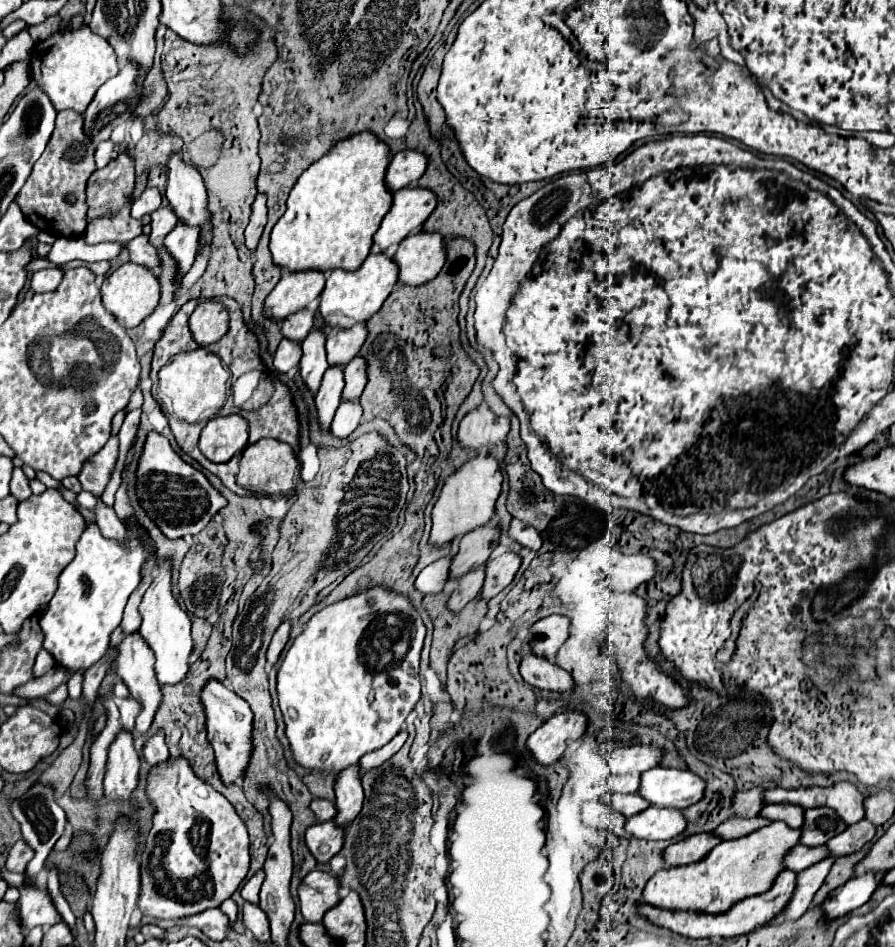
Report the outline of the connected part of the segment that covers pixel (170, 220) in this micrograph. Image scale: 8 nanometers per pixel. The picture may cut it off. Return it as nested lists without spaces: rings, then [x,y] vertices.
[[[165,205],[165,207],[159,207],[157,211],[151,213],[151,243],[155,247],[161,247],[163,245],[163,237],[177,225],[175,221],[175,213],[171,213],[171,207]]]

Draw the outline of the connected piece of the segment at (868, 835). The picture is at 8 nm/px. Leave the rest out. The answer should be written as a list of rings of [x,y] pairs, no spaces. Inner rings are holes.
[[[861,819],[859,823],[849,825],[841,835],[827,841],[827,847],[831,849],[831,853],[851,855],[859,851],[865,843],[869,843],[875,837],[875,833],[877,833],[877,825],[871,825],[871,821]]]

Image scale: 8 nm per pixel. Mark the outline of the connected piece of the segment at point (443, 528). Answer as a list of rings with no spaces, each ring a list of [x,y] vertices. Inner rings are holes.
[[[477,455],[463,463],[459,469],[455,469],[445,479],[441,495],[433,507],[431,543],[443,545],[447,541],[453,541],[461,533],[469,533],[475,527],[489,523],[495,513],[495,501],[501,493],[501,483],[503,483],[501,465],[491,455]]]

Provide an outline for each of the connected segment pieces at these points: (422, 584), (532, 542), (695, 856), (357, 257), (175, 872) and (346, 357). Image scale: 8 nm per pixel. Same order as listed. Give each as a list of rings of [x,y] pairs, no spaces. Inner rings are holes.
[[[439,559],[431,565],[427,565],[417,581],[415,581],[415,587],[421,591],[421,593],[441,593],[445,583],[449,581],[449,567],[451,567],[451,559]]]
[[[513,519],[511,521],[511,529],[509,529],[509,535],[519,541],[523,547],[529,547],[533,551],[539,551],[541,549],[541,535],[527,523],[519,521],[519,519]]]
[[[699,833],[693,837],[687,837],[671,847],[667,847],[665,851],[665,861],[671,867],[679,867],[679,865],[691,865],[701,861],[703,857],[707,857],[707,853],[711,853],[711,849],[721,841],[721,837],[713,835],[713,833]]]
[[[371,131],[357,133],[353,137],[337,141],[335,149],[331,149],[331,153],[323,155],[309,169],[305,169],[303,175],[297,179],[295,187],[291,189],[287,199],[287,211],[277,221],[271,233],[269,249],[273,253],[273,261],[289,271],[299,269],[327,271],[337,267],[359,269],[359,265],[371,251],[373,235],[377,233],[383,217],[387,215],[393,203],[393,193],[385,185],[385,171],[389,167],[389,161],[391,151]]]
[[[183,757],[169,759],[163,767],[153,767],[147,795],[157,807],[157,813],[141,855],[141,895],[137,907],[145,917],[155,919],[181,919],[209,907],[219,907],[237,891],[249,871],[249,835],[233,805],[209,783],[197,779]]]
[[[353,325],[351,329],[337,329],[327,339],[329,365],[347,365],[367,339],[367,325]]]

